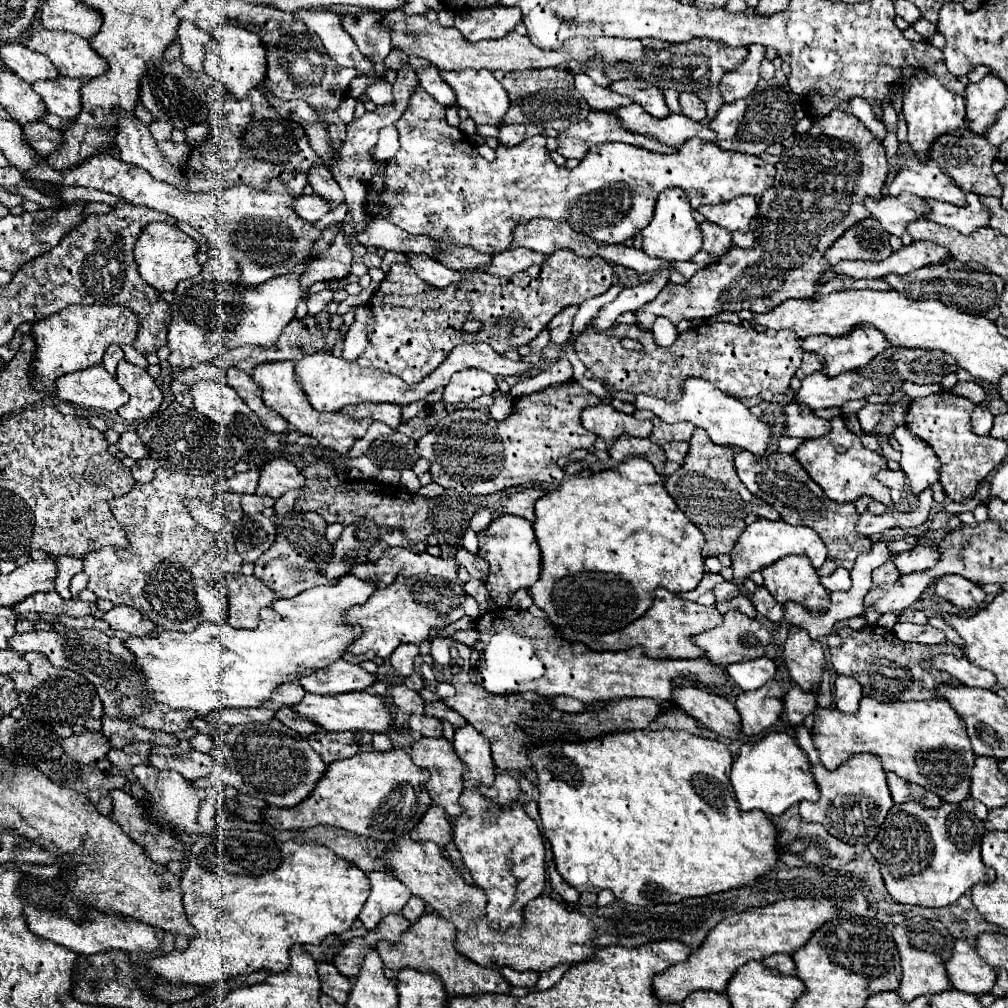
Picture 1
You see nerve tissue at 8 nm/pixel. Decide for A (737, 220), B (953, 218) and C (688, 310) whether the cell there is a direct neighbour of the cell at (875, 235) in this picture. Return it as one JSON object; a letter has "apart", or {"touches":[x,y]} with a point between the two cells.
{"A":"apart","B":"apart","C":{"touches":[839,237]}}

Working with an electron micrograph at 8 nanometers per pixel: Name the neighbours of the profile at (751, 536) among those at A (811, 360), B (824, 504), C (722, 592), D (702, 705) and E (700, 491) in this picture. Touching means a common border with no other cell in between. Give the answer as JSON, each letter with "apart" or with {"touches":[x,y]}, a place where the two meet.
{"A":"apart","B":{"touches":[816,534]},"C":{"touches":[738,586]},"D":"apart","E":{"touches":[738,539]}}

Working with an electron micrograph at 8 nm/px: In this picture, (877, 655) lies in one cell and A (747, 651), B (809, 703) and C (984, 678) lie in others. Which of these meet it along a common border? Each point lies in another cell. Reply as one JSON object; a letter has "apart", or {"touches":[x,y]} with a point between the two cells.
{"A":"apart","B":"apart","C":{"touches":[943,670]}}

